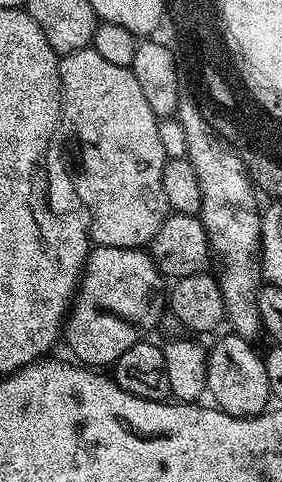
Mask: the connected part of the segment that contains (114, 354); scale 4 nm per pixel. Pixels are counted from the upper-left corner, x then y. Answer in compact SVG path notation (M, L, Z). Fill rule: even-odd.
M95 245L87 256L79 290L65 321L65 343L67 339L80 364L91 369L107 369L125 349L144 342L143 334L154 332L164 313L165 276L146 250Z

